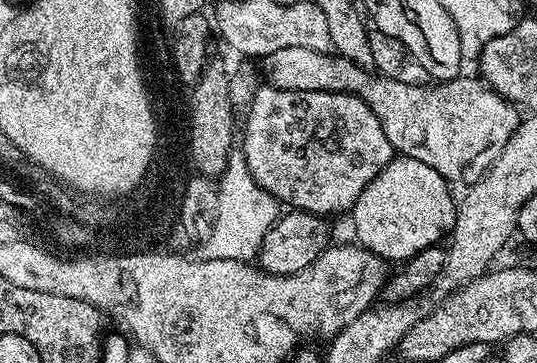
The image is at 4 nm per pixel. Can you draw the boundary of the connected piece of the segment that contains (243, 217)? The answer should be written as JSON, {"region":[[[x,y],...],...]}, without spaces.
{"region":[[[234,152],[229,155],[227,168],[220,176],[217,186],[219,196],[219,216],[215,224],[204,235],[204,257],[211,260],[239,260],[247,262],[261,253],[261,245],[267,232],[277,225],[279,203],[251,176],[244,157]]]}

